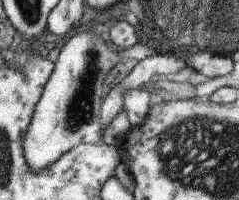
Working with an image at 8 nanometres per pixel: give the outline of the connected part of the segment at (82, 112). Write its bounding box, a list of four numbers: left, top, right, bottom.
[24,31,157,171]

